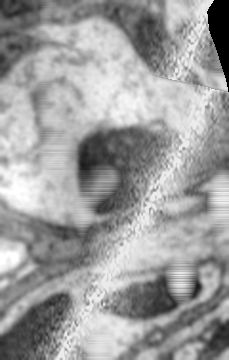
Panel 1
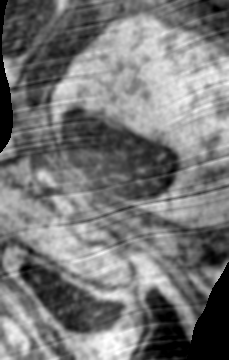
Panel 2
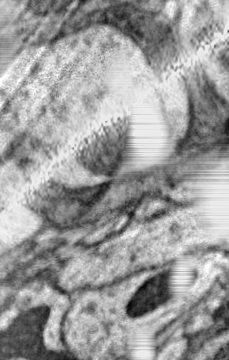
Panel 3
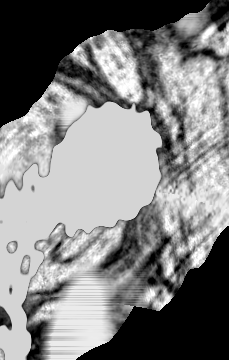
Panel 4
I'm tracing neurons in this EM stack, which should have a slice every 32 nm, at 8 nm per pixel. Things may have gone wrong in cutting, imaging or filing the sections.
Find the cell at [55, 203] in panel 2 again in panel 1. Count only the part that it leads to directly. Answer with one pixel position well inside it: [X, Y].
[191, 202]

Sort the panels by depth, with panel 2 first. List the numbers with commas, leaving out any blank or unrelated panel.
2, 1, 3, 4

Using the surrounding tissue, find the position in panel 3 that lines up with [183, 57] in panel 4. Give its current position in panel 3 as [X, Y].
[42, 277]

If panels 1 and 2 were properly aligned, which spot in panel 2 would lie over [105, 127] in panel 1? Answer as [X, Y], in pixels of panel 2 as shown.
[158, 140]

